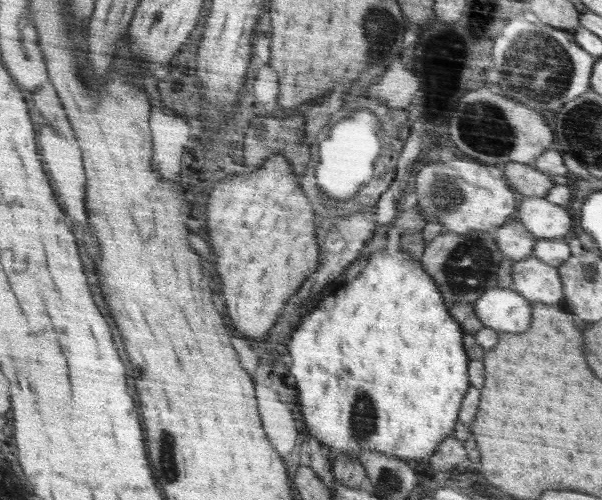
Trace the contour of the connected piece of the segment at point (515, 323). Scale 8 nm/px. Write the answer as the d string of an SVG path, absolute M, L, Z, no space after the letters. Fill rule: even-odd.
M495 286L474 303L475 315L484 327L521 333L532 325L534 305L516 290Z

